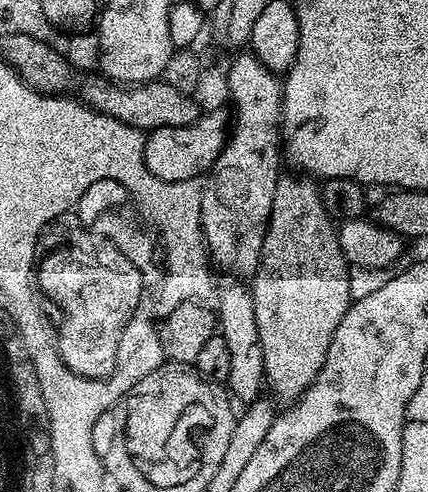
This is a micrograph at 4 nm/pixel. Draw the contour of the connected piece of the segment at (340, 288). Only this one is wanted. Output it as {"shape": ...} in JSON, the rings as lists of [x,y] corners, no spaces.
{"shape":[[[284,173],[275,184],[273,208],[267,221],[261,260],[255,277],[249,282],[253,312],[257,312],[257,336],[261,340],[261,356],[265,360],[263,376],[269,390],[272,390],[270,393],[280,403],[283,401],[283,404],[298,402],[317,380],[325,364],[329,344],[333,344],[333,332],[337,332],[341,316],[345,316],[353,301],[349,292],[349,263],[341,252],[336,223],[323,207],[319,186],[310,177],[290,173]]]}

